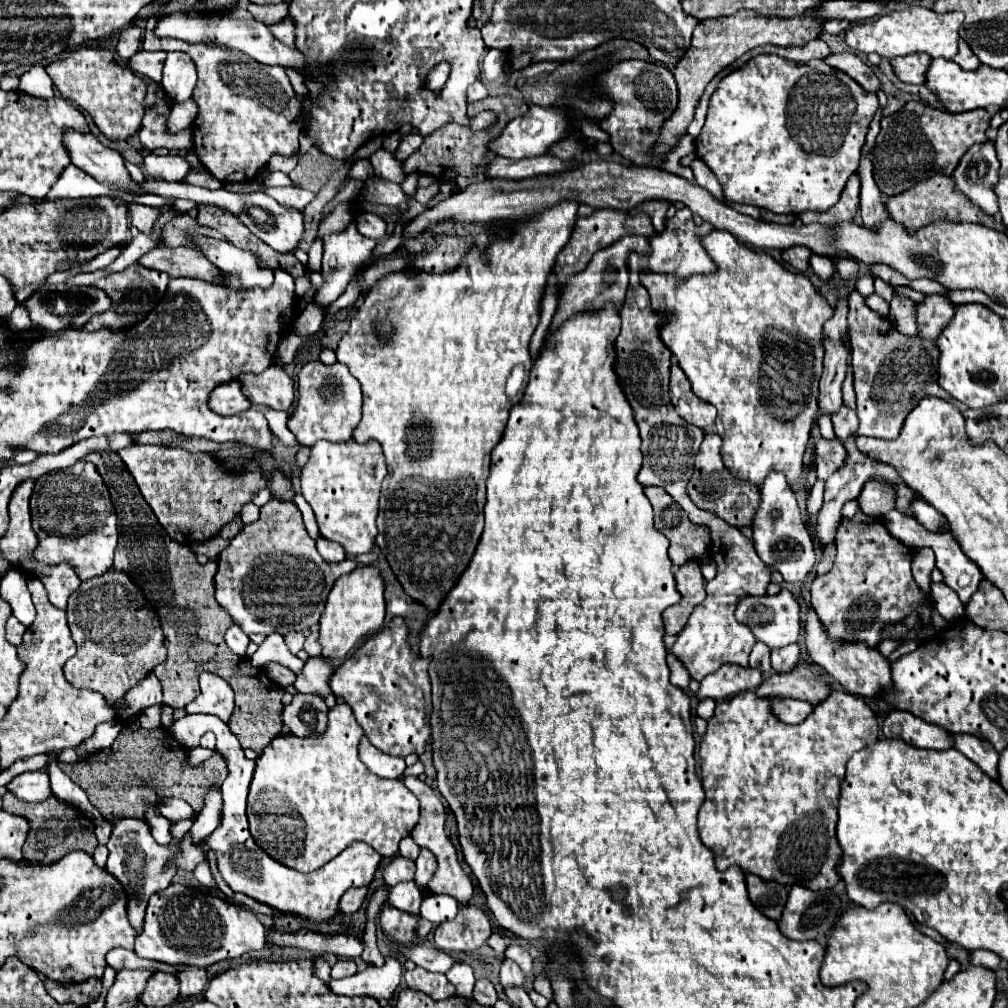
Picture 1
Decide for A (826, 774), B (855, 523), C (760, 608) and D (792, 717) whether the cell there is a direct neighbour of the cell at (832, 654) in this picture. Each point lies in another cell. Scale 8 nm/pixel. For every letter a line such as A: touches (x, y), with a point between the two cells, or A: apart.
A: touches (855, 694)
B: touches (836, 637)
C: touches (801, 627)
D: apart

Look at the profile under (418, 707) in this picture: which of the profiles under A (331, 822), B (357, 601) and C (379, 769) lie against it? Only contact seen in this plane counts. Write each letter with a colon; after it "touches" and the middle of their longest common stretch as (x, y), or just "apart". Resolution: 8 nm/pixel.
A: touches (354, 717)
B: touches (364, 641)
C: touches (381, 749)

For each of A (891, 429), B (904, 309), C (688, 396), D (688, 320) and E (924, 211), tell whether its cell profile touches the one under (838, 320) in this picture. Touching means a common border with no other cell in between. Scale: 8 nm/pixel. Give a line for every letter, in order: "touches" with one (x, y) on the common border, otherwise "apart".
A: touches (846, 315)
B: apart
C: apart
D: touches (822, 361)
E: apart

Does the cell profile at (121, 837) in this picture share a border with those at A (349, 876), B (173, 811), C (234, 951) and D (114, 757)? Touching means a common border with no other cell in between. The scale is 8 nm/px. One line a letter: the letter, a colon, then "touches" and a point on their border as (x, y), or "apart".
A: touches (173, 852)
B: apart
C: touches (147, 904)
D: touches (127, 817)

